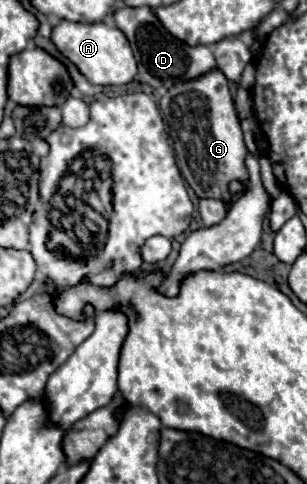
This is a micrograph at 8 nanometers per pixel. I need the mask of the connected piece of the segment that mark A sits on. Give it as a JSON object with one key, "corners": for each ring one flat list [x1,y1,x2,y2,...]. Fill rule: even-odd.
{"corners":[[60,20,52,28,50,40,56,46,56,50,62,56,66,56,90,84,122,86,132,82,132,78,136,76,136,60,130,50,130,44,126,36,122,36,122,32,118,32,118,28,114,28,112,24,106,22,84,24,84,22]]}

